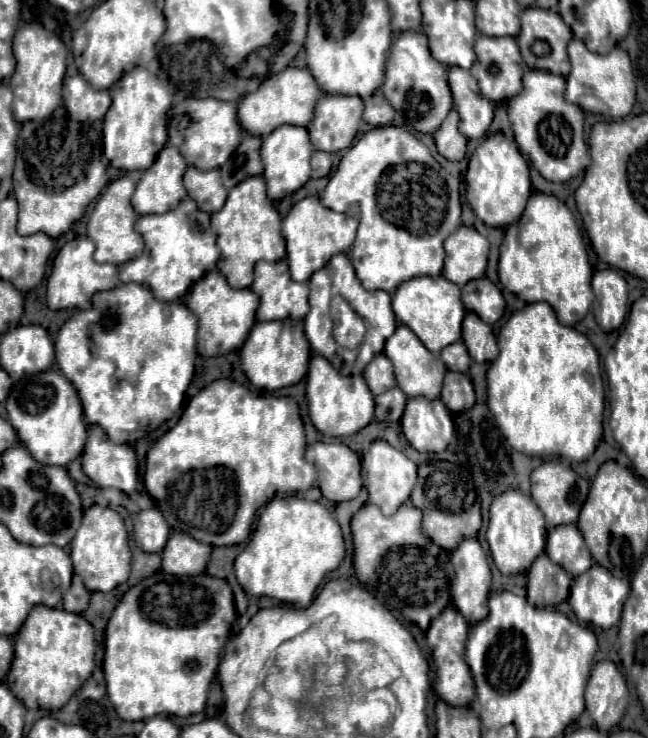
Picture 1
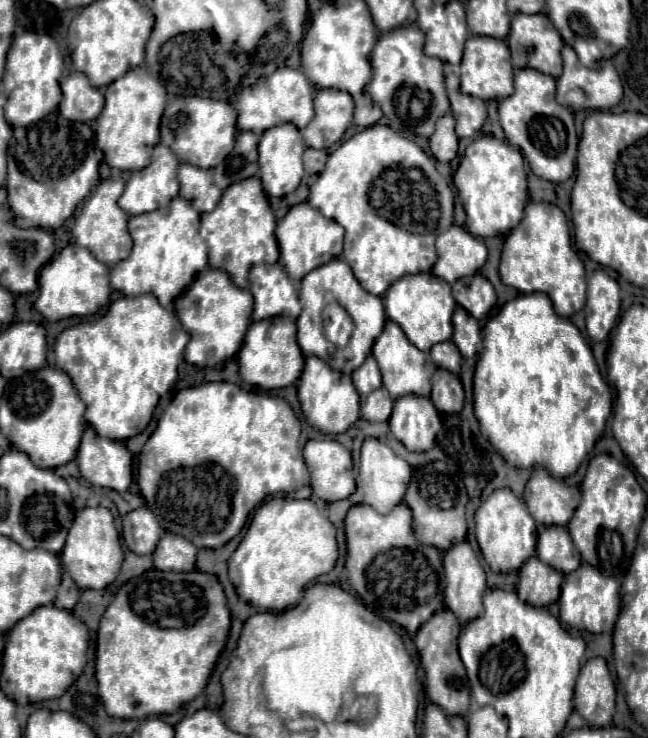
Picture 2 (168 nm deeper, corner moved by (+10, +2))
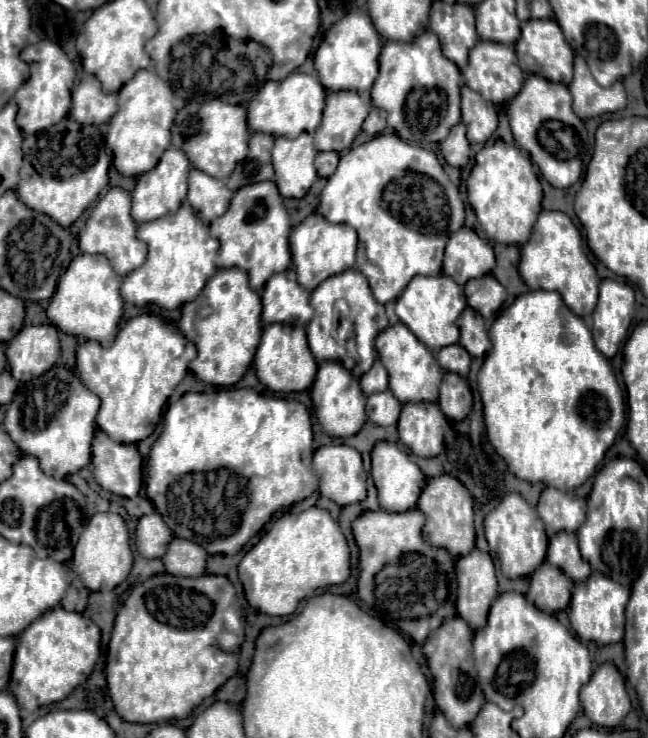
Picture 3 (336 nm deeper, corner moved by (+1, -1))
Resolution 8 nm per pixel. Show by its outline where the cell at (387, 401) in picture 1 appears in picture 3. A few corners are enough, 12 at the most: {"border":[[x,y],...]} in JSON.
{"border":[[392,392],[366,402],[366,416],[378,426],[398,422],[402,404]]}

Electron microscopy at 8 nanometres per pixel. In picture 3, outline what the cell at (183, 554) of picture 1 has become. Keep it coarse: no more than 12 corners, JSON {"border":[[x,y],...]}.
{"border":[[174,538],[162,560],[172,576],[206,572],[208,554],[190,540]]}

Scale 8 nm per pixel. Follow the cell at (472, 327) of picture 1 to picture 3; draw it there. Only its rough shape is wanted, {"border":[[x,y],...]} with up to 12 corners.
{"border":[[472,308],[458,318],[460,344],[470,356],[492,348],[484,320]]}

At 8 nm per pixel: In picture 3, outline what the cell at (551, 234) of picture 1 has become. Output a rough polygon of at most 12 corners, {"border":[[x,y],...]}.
{"border":[[542,210],[520,276],[590,316],[600,278],[564,212]]}

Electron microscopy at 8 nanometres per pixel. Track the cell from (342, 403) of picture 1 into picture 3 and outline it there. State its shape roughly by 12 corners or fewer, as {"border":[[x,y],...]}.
{"border":[[322,362],[310,392],[328,436],[364,426],[366,396],[340,362]]}

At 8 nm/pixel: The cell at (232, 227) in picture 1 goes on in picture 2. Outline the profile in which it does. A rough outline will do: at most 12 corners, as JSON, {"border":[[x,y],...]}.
{"border":[[249,177],[201,215],[209,265],[241,289],[277,263],[275,215]]}

